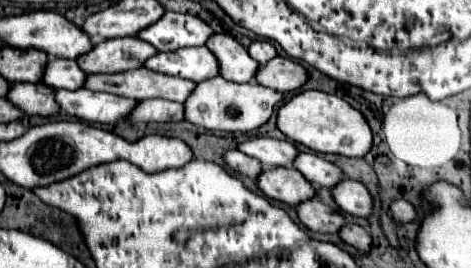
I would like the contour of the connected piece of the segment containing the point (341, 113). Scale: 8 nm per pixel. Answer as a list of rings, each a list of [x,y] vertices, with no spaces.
[[[303,91],[293,97],[289,103],[281,105],[277,127],[293,141],[303,143],[305,147],[317,153],[337,153],[345,157],[365,157],[373,145],[371,129],[365,117],[353,109],[349,103],[339,99],[337,95],[329,95],[323,91]]]

